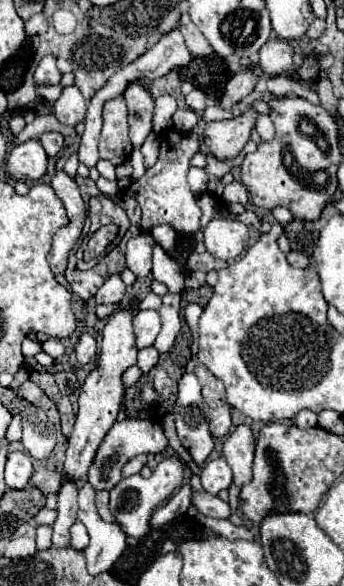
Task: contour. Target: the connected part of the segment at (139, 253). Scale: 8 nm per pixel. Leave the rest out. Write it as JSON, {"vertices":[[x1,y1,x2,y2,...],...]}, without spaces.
{"vertices":[[141,233,133,239,127,241,127,267,137,275,137,277,147,277,151,273,151,245,155,239,151,233]]}

